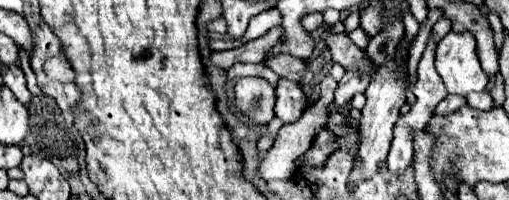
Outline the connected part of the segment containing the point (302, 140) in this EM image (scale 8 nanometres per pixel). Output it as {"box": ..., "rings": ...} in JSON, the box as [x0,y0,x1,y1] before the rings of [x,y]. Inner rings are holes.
{"box":[260,75,338,181],"rings":[[[330,75],[324,77],[320,83],[320,99],[310,109],[306,109],[304,115],[298,121],[294,121],[294,125],[284,125],[280,129],[280,135],[276,137],[274,147],[262,157],[262,163],[260,163],[260,173],[262,173],[262,177],[266,181],[272,181],[272,179],[290,179],[294,175],[294,171],[296,171],[296,159],[302,157],[312,147],[314,137],[324,127],[324,111],[333,102],[334,91],[336,91],[337,85],[338,83]]]}

